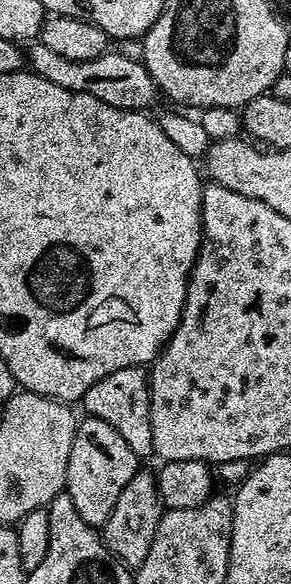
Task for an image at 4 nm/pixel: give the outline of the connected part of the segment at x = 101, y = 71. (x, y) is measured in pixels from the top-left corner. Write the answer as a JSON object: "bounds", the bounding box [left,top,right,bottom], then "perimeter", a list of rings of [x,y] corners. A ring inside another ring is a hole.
{"bounds":[28,43,160,111],"perimeter":[[[34,43],[28,49],[28,65],[36,76],[48,79],[48,83],[56,83],[56,87],[64,87],[68,91],[92,95],[100,99],[100,103],[108,103],[108,107],[146,111],[160,97],[158,85],[145,64],[136,59],[128,59],[117,51],[107,51],[96,59],[77,61],[64,59],[64,55],[56,55],[56,51]]]}

